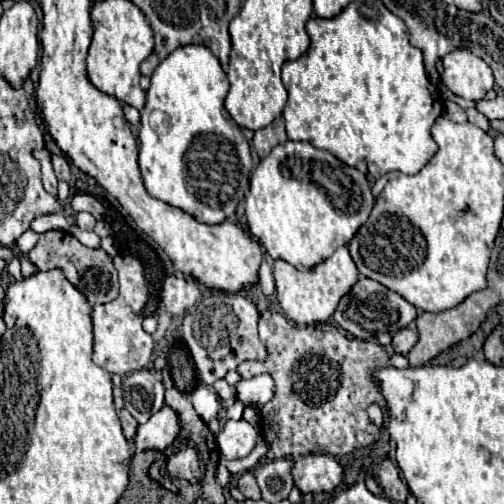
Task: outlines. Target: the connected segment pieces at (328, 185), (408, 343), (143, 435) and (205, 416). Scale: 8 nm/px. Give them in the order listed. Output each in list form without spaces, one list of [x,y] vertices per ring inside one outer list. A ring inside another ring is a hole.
[[[292,142],[276,146],[252,172],[250,176],[250,192],[246,196],[246,220],[252,236],[266,248],[266,252],[274,260],[286,260],[298,270],[308,270],[322,260],[330,258],[338,246],[344,246],[352,240],[356,230],[368,220],[368,214],[374,206],[374,198],[370,194],[370,186],[366,176],[358,170],[344,166],[332,154],[314,148],[310,142]],[[332,198],[344,198],[344,208],[332,202]]]
[[[404,328],[404,330],[398,330],[394,336],[392,336],[392,348],[396,354],[402,354],[406,356],[408,350],[418,342],[418,334],[416,330],[410,330],[410,328]]]
[[[164,406],[160,412],[156,412],[146,424],[140,424],[134,436],[136,452],[144,450],[164,450],[170,446],[178,434],[178,418],[176,412],[168,406]]]
[[[198,386],[190,394],[190,400],[192,400],[194,410],[200,414],[200,418],[204,422],[210,422],[212,418],[216,418],[218,410],[220,410],[220,404],[218,404],[218,396],[212,390],[212,386]]]

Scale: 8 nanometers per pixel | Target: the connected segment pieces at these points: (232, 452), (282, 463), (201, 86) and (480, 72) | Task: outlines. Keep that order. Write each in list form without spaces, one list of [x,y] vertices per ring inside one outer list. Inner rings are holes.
[[[228,420],[216,440],[220,446],[220,454],[226,460],[238,460],[252,452],[258,442],[258,432],[246,420]]]
[[[284,458],[284,460],[268,462],[260,470],[258,468],[254,470],[258,486],[262,490],[262,498],[266,502],[280,502],[288,498],[290,490],[294,488],[292,468],[294,462],[290,458]]]
[[[188,44],[176,48],[156,66],[146,92],[146,106],[140,111],[140,171],[148,194],[192,214],[196,220],[206,224],[224,222],[234,214],[238,202],[244,198],[244,190],[248,190],[248,176],[252,170],[250,146],[240,126],[224,108],[228,90],[230,82],[226,72],[210,48]],[[154,110],[162,110],[168,116],[168,128],[154,128],[150,124],[150,114]]]
[[[454,50],[442,58],[442,82],[466,100],[480,100],[494,86],[490,66],[470,50]]]

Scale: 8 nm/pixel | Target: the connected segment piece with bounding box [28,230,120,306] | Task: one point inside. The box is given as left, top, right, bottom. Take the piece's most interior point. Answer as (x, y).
(91, 271)

